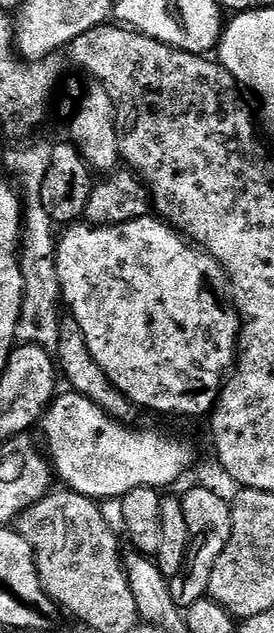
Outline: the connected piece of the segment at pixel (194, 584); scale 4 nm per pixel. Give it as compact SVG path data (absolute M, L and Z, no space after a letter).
M196 486L188 490L180 498L182 504L182 516L186 516L186 528L188 529L188 560L186 569L178 580L171 583L172 599L174 604L181 608L192 606L196 601L205 597L210 584L210 572L214 572L214 564L218 564L218 556L226 548L230 540L230 528L232 527L232 508L229 499L222 495L207 490L204 486Z

